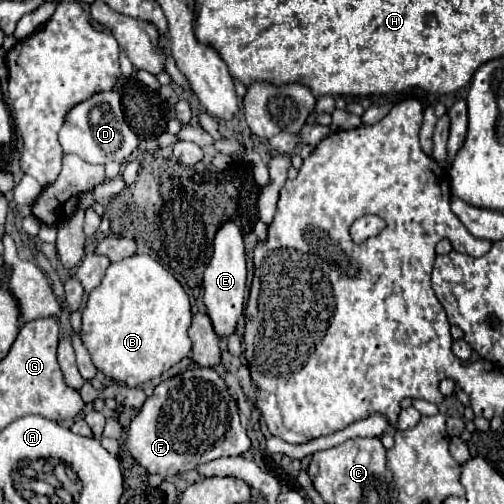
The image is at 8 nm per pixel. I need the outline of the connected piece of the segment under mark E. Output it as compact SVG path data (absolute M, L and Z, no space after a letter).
M234 218L220 224L214 238L214 254L204 270L204 306L212 320L212 326L218 336L232 334L236 322L244 312L244 294L246 294L246 252L240 226Z

